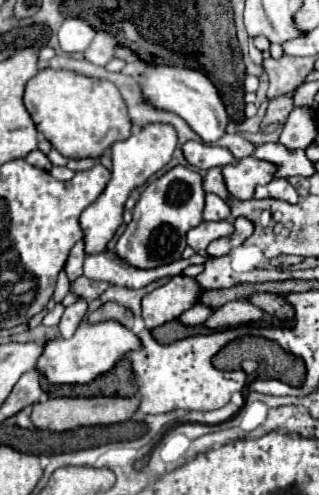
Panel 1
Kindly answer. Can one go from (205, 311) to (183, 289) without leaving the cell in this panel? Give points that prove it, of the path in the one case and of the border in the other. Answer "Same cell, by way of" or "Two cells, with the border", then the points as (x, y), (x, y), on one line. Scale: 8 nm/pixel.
Two cells, with the border (178, 319), (178, 316), (180, 316), (180, 314), (182, 314), (184, 310), (188, 310), (188, 308), (190, 308), (192, 304), (198, 302)

